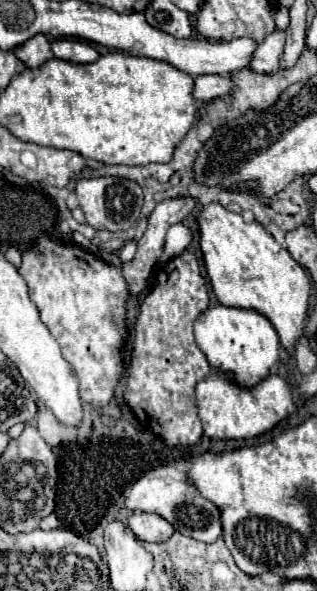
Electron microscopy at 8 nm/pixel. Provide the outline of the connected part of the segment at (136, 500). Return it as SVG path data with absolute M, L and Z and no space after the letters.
M173 461L160 465L148 475L142 475L132 487L128 497L124 499L124 507L128 511L144 511L144 513L156 513L164 517L176 531L180 531L186 537L212 543L222 535L222 525L220 525L220 513L214 503L204 499L194 485L186 481L187 468L183 463Z

